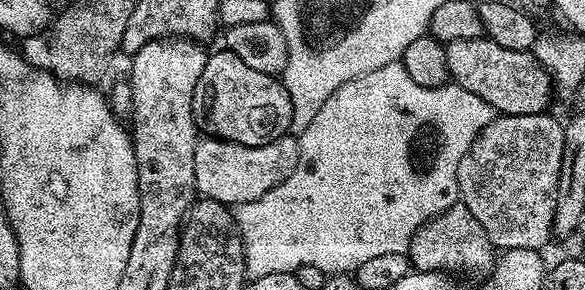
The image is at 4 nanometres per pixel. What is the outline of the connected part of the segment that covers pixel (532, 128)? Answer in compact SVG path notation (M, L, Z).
M550 112L534 113L533 115L499 115L492 120L479 133L479 137L469 147L469 151L461 159L461 167L457 167L457 183L459 184L459 196L461 203L473 215L473 219L477 219L477 223L481 223L481 227L485 227L485 235L489 235L491 244L496 250L504 249L538 249L541 250L544 245L552 240L554 227L554 208L557 204L558 183L561 179L562 165L562 141L564 122L558 121L557 118L551 117Z

